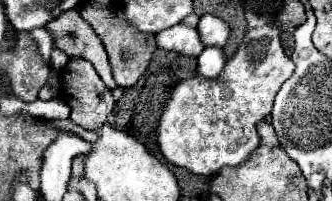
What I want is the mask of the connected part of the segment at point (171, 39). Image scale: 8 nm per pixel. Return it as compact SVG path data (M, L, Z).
M183 23L173 25L169 29L163 29L161 33L157 33L155 39L157 39L159 49L179 51L179 53L189 55L189 57L197 57L205 49L197 27L189 27Z

